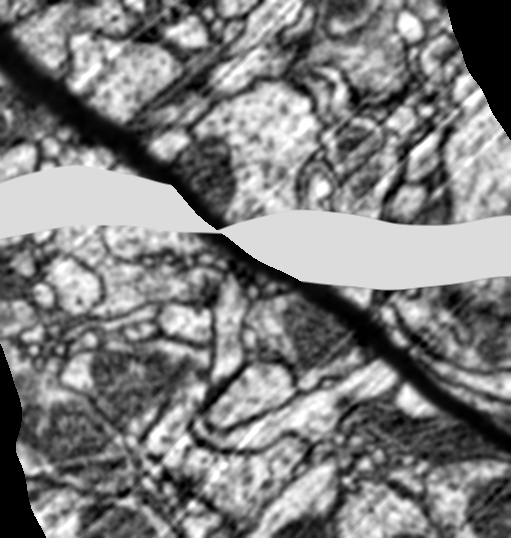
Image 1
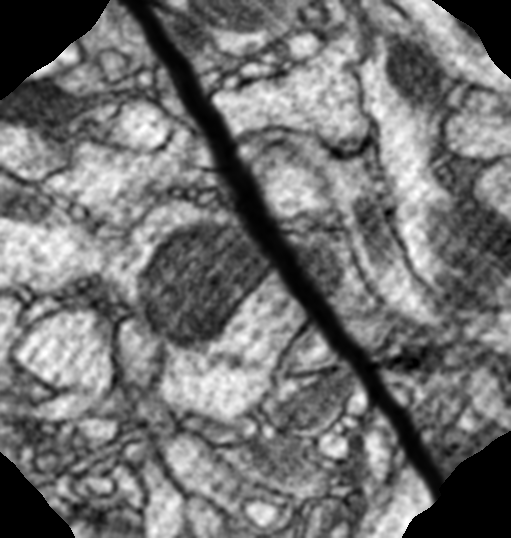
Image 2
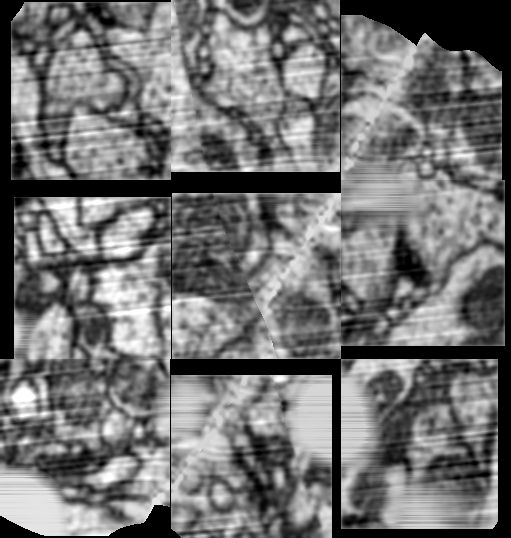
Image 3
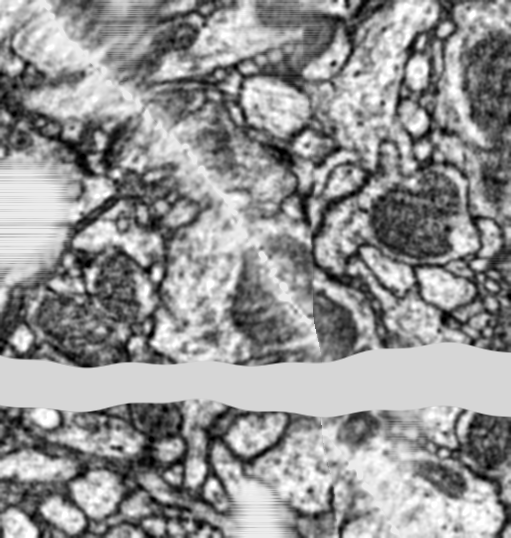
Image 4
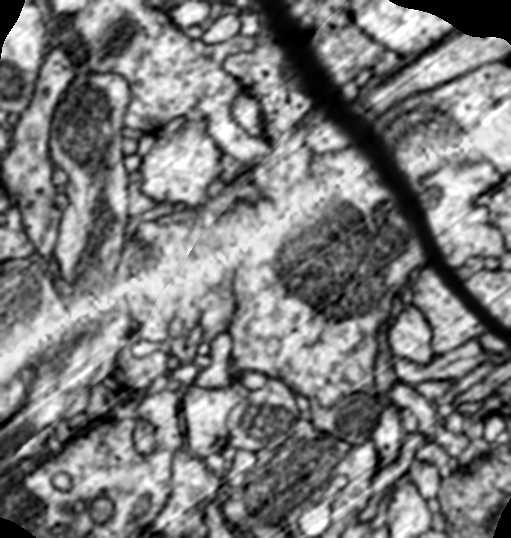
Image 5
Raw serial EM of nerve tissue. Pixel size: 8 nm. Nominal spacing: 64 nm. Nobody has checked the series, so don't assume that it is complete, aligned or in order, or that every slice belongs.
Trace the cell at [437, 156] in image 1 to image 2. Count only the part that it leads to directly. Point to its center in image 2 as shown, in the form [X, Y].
[377, 450]

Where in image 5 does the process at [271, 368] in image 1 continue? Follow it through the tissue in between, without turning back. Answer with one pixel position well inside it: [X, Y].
[181, 166]

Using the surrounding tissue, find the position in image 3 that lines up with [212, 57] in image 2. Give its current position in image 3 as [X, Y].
[439, 141]

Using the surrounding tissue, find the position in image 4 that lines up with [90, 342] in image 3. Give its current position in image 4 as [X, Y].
[141, 409]

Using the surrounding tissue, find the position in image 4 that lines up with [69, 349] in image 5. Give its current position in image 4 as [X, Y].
[76, 93]

